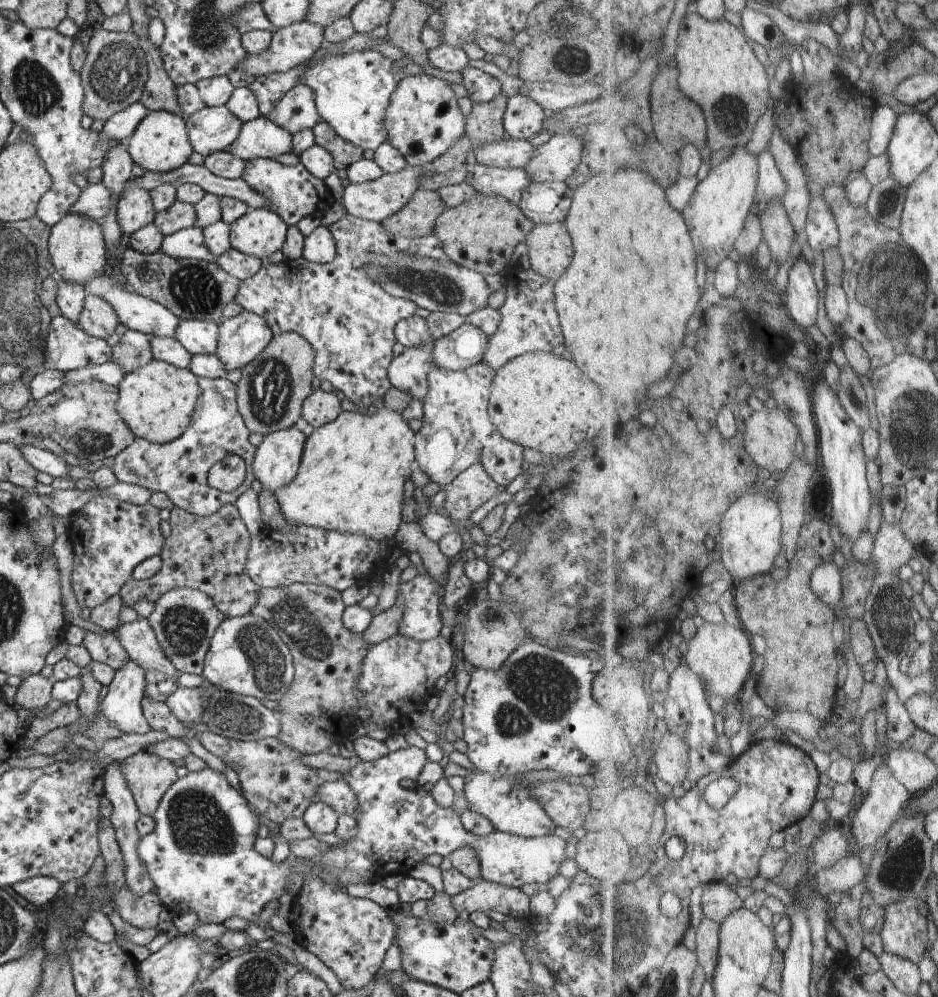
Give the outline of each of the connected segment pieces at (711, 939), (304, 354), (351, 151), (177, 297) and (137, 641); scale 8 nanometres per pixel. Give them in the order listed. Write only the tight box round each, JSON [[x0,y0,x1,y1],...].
[[697,916,723,981],[237,331,314,437],[312,120,364,172],[120,246,241,324],[116,617,179,702]]

